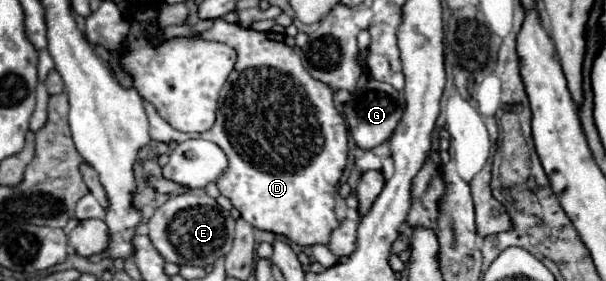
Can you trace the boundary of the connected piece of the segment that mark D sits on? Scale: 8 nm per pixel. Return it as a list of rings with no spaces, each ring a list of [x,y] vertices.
[[[215,19],[211,29],[201,31],[193,37],[225,43],[237,53],[237,63],[219,95],[217,121],[205,133],[181,133],[175,131],[165,119],[161,119],[149,101],[143,101],[145,113],[149,117],[151,139],[163,143],[181,143],[189,137],[201,137],[213,141],[223,149],[229,161],[227,169],[217,179],[217,187],[221,195],[225,195],[233,203],[233,207],[239,209],[245,221],[249,221],[257,229],[285,235],[299,245],[325,245],[325,241],[329,241],[329,233],[339,225],[333,211],[335,191],[345,169],[349,149],[345,121],[333,107],[333,91],[327,85],[321,85],[321,81],[313,81],[313,77],[305,73],[305,67],[301,65],[301,49],[295,45],[293,37],[273,31],[259,33],[253,29],[243,29],[235,23],[227,23],[225,19]]]

